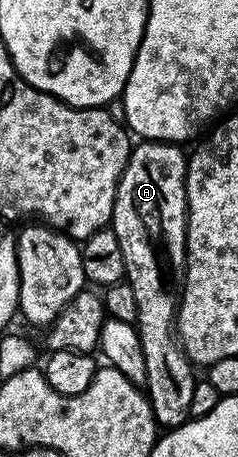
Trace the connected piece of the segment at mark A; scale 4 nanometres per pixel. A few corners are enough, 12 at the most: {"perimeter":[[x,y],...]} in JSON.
{"perimeter":[[136,143],[110,227],[137,298],[147,401],[180,428],[196,369],[175,318],[187,158]]}

